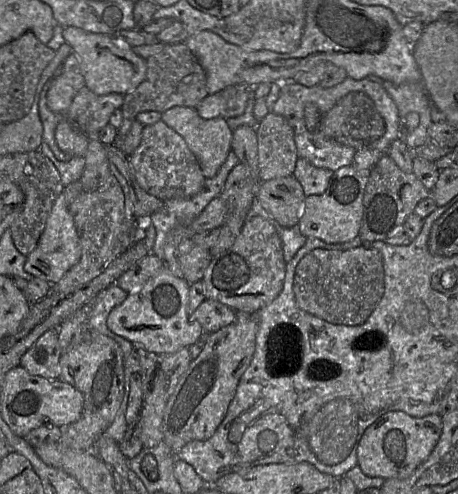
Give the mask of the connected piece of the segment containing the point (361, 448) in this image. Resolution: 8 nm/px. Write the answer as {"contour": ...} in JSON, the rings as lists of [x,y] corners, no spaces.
{"contour":[[[402,411],[387,412],[364,431],[357,448],[357,465],[370,477],[407,478],[429,457],[441,433],[441,415],[417,418]]]}

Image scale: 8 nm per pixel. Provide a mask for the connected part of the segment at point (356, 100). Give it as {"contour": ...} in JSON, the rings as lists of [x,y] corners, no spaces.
{"contour":[[[350,92],[323,115],[320,130],[329,138],[358,150],[369,146],[385,133],[385,122],[372,99],[363,92]]]}

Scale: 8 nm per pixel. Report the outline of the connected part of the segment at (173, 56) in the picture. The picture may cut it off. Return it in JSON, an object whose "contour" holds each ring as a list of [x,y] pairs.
{"contour":[[[185,43],[166,44],[161,52],[146,59],[146,64],[147,71],[144,81],[136,89],[124,95],[124,102],[120,108],[122,124],[117,130],[118,136],[114,144],[118,149],[140,112],[163,113],[177,106],[196,108],[208,95],[205,71]]]}

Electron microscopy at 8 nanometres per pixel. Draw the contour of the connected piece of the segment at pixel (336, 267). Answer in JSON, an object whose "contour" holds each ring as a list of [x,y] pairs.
{"contour":[[[364,246],[343,251],[312,250],[298,263],[293,283],[299,308],[329,323],[348,326],[363,324],[384,290],[383,257],[379,251]]]}

